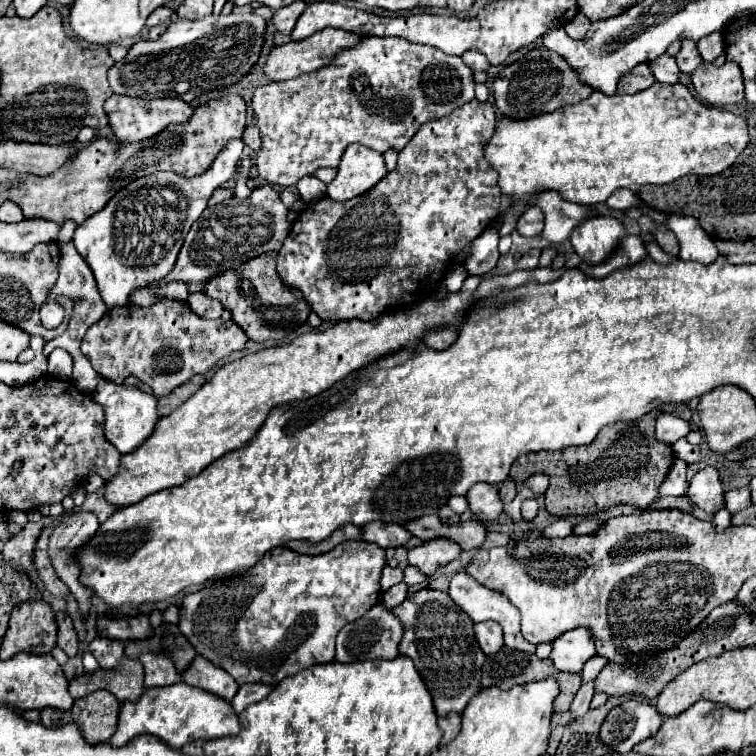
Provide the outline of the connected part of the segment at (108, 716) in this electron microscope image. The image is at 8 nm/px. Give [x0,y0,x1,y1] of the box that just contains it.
[41,692,121,744]

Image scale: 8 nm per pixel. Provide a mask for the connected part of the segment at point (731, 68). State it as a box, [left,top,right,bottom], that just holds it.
[691,62,743,106]

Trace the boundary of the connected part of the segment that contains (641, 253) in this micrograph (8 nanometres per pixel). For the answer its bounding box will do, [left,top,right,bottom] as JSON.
[581,234,649,278]

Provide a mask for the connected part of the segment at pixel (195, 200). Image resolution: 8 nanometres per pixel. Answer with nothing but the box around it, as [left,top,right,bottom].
[73,140,243,308]

